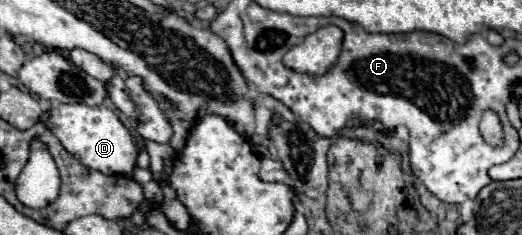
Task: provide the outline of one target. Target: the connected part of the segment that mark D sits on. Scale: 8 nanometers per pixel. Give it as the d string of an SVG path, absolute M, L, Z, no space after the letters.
M59 104L51 106L41 114L41 122L51 128L59 138L63 148L75 156L89 170L99 170L103 174L123 174L131 176L137 158L137 146L121 124L121 120L105 106L87 106L87 104Z

